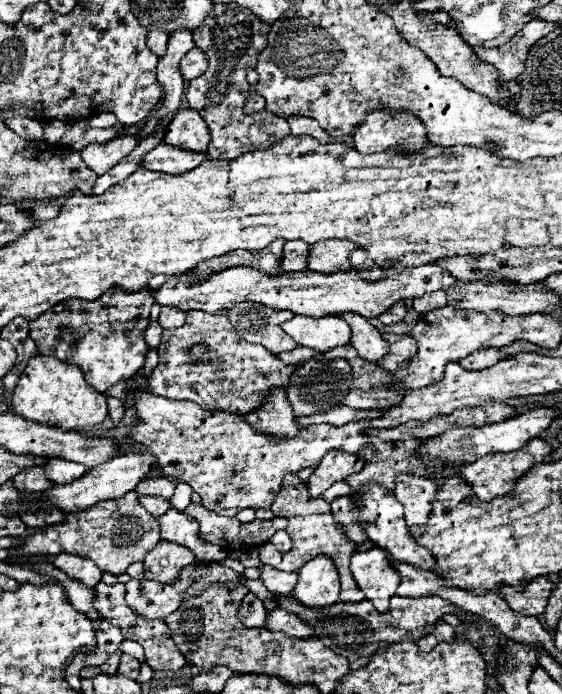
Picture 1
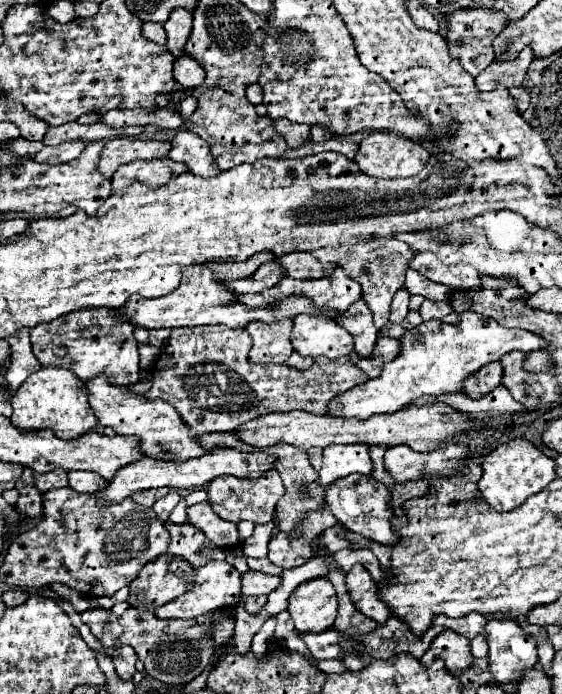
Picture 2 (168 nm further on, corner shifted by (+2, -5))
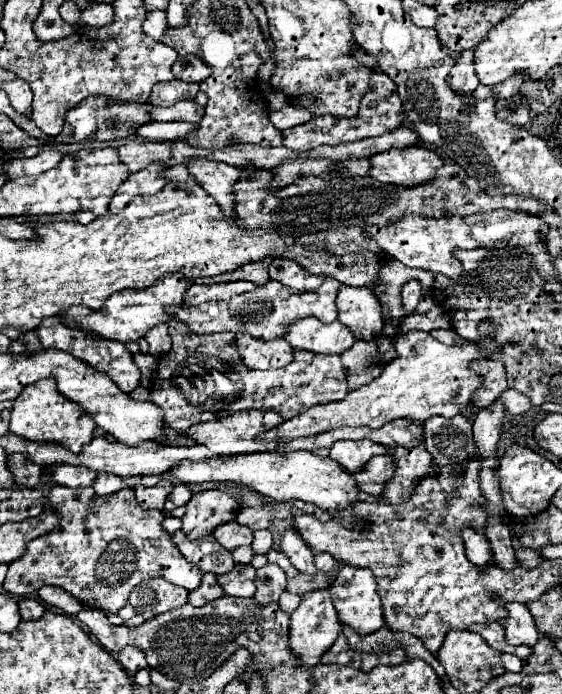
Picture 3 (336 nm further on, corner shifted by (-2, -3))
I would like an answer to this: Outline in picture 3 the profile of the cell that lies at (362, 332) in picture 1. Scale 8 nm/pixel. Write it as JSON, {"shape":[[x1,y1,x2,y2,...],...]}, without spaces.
{"shape":[[342,286,338,290,336,306,338,320,348,326,356,338,372,340,374,334,382,332,382,306,370,288]]}

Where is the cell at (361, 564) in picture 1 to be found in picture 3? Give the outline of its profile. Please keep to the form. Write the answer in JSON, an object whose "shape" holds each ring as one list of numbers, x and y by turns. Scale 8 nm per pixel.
{"shape":[[342,566,336,580,330,584,330,594,332,594,334,608,338,612,338,622,340,624,350,626,356,632,362,632,364,636,370,634,370,632,376,632,378,628,384,626,382,604,380,604,378,592,376,592,376,580,374,580,374,574,368,568]]}

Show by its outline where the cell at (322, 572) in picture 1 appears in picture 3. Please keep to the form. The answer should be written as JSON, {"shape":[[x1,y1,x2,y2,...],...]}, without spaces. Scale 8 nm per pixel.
{"shape":[[328,588,314,590,302,596,300,606,290,616,290,632,288,632,288,648,294,652,294,656,298,656,302,668,314,668,320,662,320,656,334,644,338,634,340,634,338,612,332,604]]}

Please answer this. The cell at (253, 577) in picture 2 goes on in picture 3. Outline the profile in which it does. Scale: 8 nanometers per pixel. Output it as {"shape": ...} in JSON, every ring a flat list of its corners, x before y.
{"shape":[[236,566,232,572,216,576,226,596,236,598,252,598,254,596,254,568,252,566]]}

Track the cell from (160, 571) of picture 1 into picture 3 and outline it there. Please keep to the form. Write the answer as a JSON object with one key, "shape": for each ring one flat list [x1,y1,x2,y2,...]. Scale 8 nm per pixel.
{"shape":[[164,578,144,580,130,594,130,604,140,616,152,620,158,614,164,614,172,608,178,608,188,602,188,590,166,582]]}

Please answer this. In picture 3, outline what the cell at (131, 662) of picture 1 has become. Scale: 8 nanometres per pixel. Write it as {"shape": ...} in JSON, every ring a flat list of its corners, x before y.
{"shape":[[126,646,120,654,118,654,118,662,122,664,122,668,134,676,138,670,142,668,148,668,148,662,146,662,146,656,140,648,134,648,134,646]]}

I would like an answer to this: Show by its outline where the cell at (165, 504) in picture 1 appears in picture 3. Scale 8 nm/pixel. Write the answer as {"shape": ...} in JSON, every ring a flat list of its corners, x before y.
{"shape":[[176,484,174,490,170,492,170,496,166,496,166,504,164,504,164,512,170,512,178,506,184,506,190,498,192,498,192,490,186,484]]}

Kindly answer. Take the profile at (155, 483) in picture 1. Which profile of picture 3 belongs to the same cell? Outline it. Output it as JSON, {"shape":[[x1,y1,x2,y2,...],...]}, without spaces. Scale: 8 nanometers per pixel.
{"shape":[[162,478,156,486,146,488,146,486,138,486,134,490,136,500,142,504,142,508,156,508,156,510,164,510,164,500,170,494,170,490,174,488,174,484,166,478]]}

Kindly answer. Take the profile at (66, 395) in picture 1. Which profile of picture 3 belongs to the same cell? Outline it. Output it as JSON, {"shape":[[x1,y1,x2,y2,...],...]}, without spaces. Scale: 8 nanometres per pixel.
{"shape":[[38,380,34,384,28,384,24,392,14,400,12,418,10,418,10,434,20,436,22,440,30,442,46,442,46,444,60,444,68,448,70,452,78,454,86,444,92,440,94,432,94,420,86,416,86,412,76,404,60,396,56,390,54,380]]}

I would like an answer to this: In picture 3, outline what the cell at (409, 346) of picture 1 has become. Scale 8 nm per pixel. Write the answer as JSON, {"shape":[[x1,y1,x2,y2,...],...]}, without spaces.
{"shape":[[356,340,352,348,340,354,342,366,346,368,348,390,360,388,362,384,370,384,380,372,380,366,374,366,372,360,378,356,378,346,374,340]]}

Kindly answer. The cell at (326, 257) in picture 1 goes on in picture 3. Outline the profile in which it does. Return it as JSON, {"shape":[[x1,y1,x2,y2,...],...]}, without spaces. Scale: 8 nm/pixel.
{"shape":[[274,258,270,264,270,280,278,280,292,290,314,290,324,282,324,276,314,276,306,272,294,260]]}

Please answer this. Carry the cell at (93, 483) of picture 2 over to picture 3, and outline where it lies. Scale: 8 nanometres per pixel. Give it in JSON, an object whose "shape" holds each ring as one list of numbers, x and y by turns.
{"shape":[[98,474,94,482,94,490,100,496,110,496,122,488,134,488,138,484,138,478,120,478,114,474]]}

